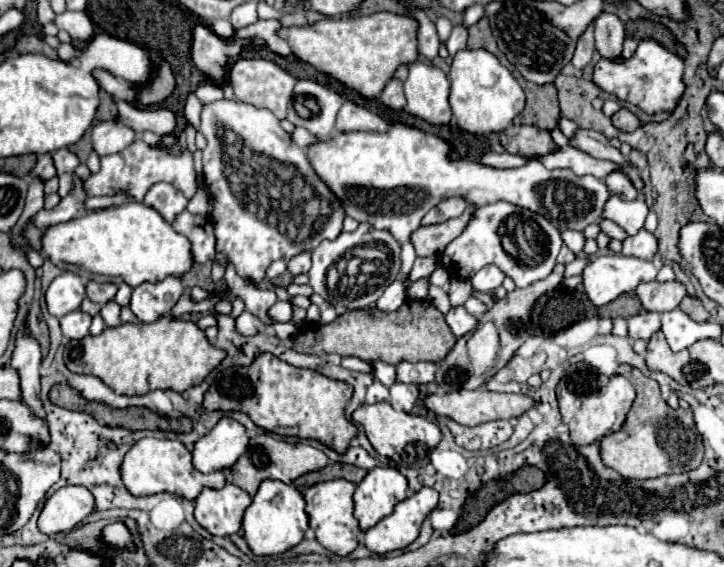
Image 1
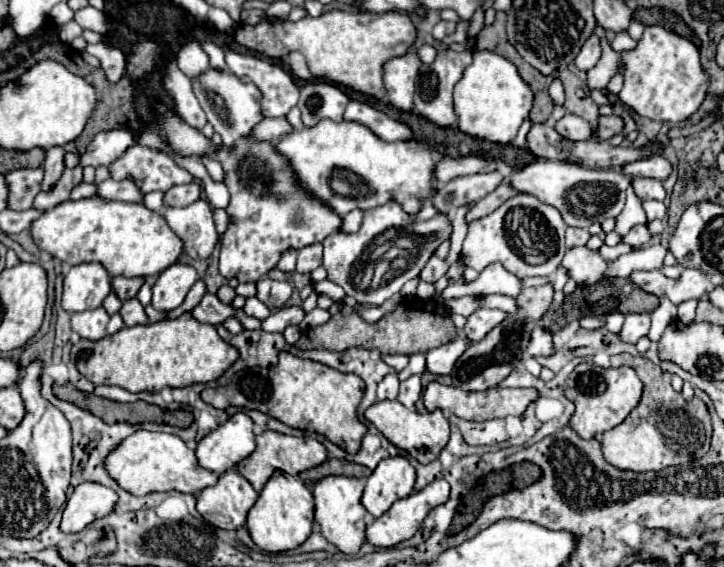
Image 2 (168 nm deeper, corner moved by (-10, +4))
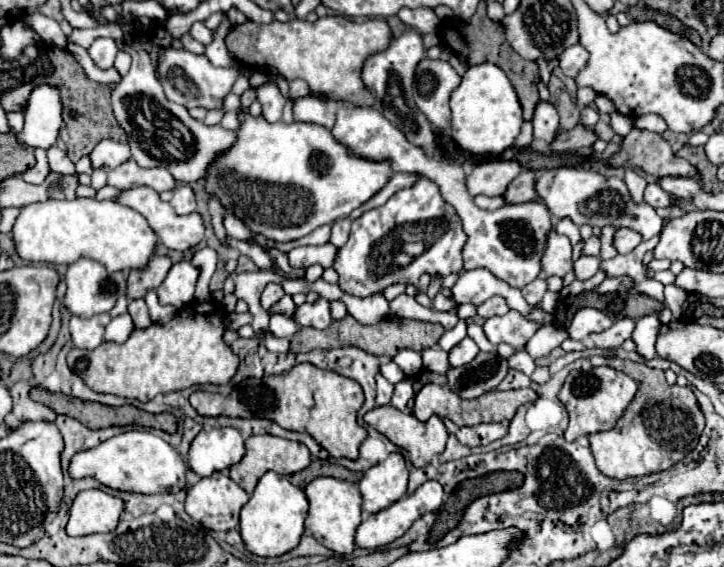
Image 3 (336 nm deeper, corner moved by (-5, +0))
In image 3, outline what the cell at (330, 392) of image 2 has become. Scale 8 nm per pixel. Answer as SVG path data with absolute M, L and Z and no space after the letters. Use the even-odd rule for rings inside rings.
M297 364L287 374L263 376L259 382L247 384L247 378L233 388L231 394L193 392L191 406L201 416L233 416L233 418L267 418L277 422L285 430L307 432L323 446L333 458L355 460L359 446L367 436L367 430L357 424L357 410L363 404L361 386L331 370L321 370L313 364Z

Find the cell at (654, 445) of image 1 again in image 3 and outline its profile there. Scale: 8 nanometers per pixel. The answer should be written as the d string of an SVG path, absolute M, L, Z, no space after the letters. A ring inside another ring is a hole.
M591 356L589 360L593 366L611 366L615 370L621 370L639 384L633 402L619 418L619 422L607 432L597 432L589 436L591 452L601 474L617 480L655 474L671 468L673 464L681 462L689 452L693 452L705 428L705 418L689 388L669 386L665 382L663 370L653 370L639 362L603 356Z

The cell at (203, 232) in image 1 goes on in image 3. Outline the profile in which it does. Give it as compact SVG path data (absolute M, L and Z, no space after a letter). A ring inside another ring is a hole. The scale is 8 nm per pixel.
M141 186L141 188L129 188L129 190L123 190L117 198L121 204L137 210L141 216L145 216L145 220L149 222L149 226L155 230L155 234L159 236L159 242L165 244L167 248L171 250L179 250L179 252L185 252L189 248L195 248L203 238L205 238L205 224L203 224L203 218L193 212L189 216L179 216L177 212L173 212L171 204L169 202L161 202L159 200L159 194L147 186Z

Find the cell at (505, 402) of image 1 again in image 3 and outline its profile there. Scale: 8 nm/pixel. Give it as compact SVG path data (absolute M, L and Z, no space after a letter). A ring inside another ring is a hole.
M427 384L421 388L421 392L415 396L415 406L413 406L413 414L417 416L417 420L427 422L427 418L431 414L437 414L439 418L449 418L453 424L457 426L475 426L475 424L483 424L483 422L505 422L511 420L517 412L519 406L535 402L537 400L537 392L533 392L531 388L521 388L521 390L507 390L507 392L485 392L479 398L473 400L463 400L459 398L455 392L451 392L445 386L439 384Z

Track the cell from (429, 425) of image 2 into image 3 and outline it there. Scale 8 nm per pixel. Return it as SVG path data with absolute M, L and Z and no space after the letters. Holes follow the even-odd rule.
M375 406L373 410L369 410L363 420L375 428L379 434L387 436L395 446L403 448L409 452L411 462L415 468L423 468L431 462L433 456L441 454L445 450L445 442L447 442L447 428L443 424L443 420L439 416L431 416L427 422L419 422L413 414L405 414L393 406Z

